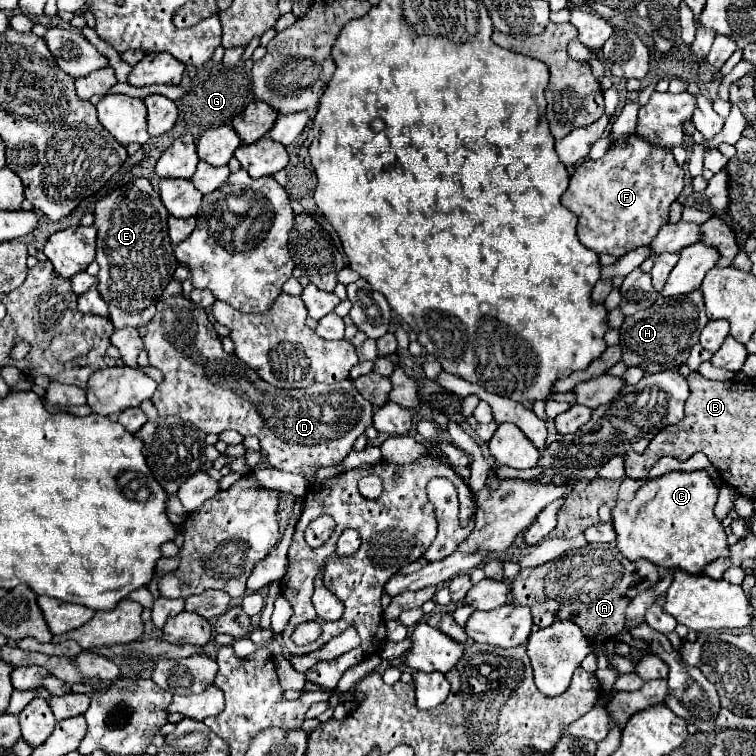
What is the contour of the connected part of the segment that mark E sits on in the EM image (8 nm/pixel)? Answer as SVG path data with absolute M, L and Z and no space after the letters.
M147 178L131 180L101 198L95 206L95 228L99 230L97 262L101 268L97 288L101 298L109 304L109 316L115 328L145 326L153 318L155 302L161 298L165 284L177 268L177 258L167 234L167 218L169 212Z

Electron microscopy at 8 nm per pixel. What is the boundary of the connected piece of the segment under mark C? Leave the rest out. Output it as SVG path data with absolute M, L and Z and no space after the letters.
M705 470L669 472L647 480L631 502L619 500L613 508L613 526L617 532L615 544L619 552L631 562L643 558L667 570L681 568L695 576L703 574L707 564L721 556L729 556L727 534L713 514L717 494L719 488Z

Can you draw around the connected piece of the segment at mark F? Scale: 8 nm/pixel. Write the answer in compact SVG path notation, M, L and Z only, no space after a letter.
M631 134L615 140L603 158L585 160L573 172L561 202L577 214L577 236L583 246L597 254L621 258L639 246L651 244L659 228L669 222L669 206L683 190L683 176L671 152Z

